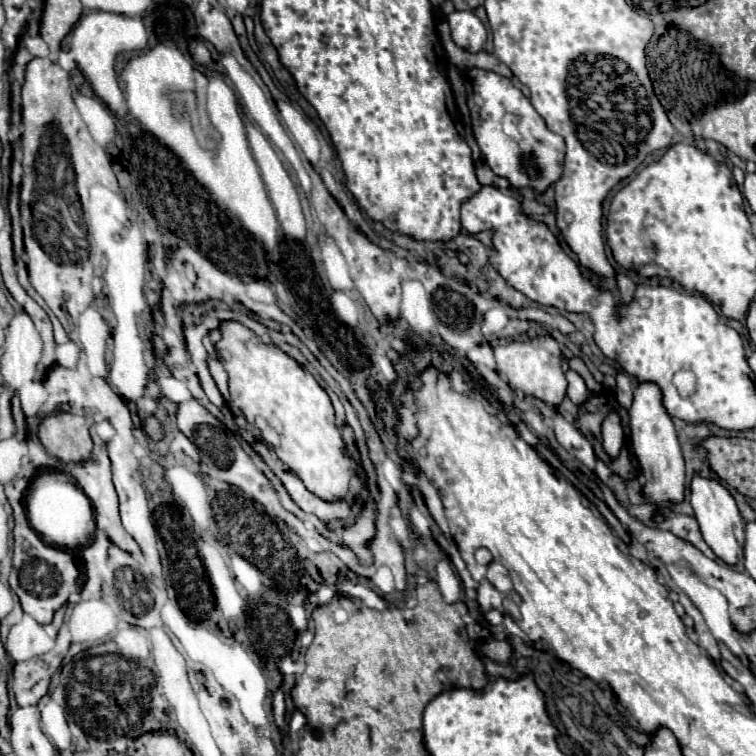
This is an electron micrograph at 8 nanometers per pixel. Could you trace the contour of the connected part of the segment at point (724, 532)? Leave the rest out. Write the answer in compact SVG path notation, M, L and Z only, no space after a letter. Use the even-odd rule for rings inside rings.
M695 475L691 481L691 505L695 511L695 519L699 521L699 527L701 527L701 535L705 543L713 549L713 553L719 559L723 559L727 565L741 563L743 545L745 545L745 523L739 515L739 509L731 493L721 483Z

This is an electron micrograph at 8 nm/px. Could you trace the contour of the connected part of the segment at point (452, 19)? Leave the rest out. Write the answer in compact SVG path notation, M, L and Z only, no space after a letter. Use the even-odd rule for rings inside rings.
M453 11L447 19L451 27L451 37L459 47L471 53L477 53L483 49L487 31L485 31L485 25L471 11Z

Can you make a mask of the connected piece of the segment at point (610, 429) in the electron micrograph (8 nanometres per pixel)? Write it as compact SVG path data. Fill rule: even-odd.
M609 413L603 421L603 449L609 457L617 457L623 445L623 427L617 413Z

